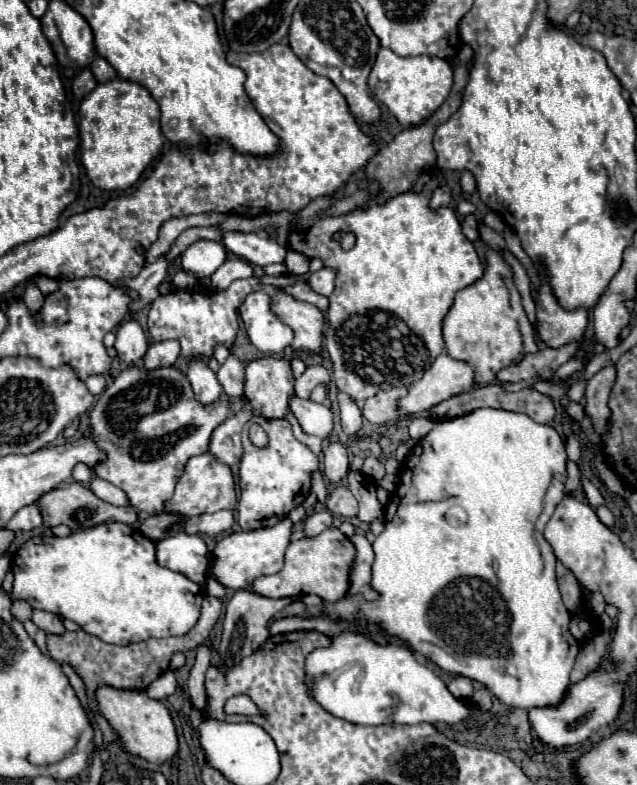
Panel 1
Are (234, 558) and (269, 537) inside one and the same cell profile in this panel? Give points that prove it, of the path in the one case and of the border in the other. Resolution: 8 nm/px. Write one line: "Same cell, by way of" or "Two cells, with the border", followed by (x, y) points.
Same cell, by way of (253, 550)

